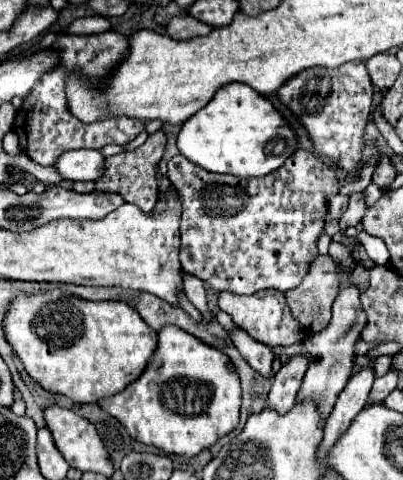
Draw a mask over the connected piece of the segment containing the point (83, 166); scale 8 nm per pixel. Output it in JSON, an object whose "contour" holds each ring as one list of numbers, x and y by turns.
{"contour":[[93,149,65,151,57,157,53,169,67,181,95,181,103,173,103,155]]}

